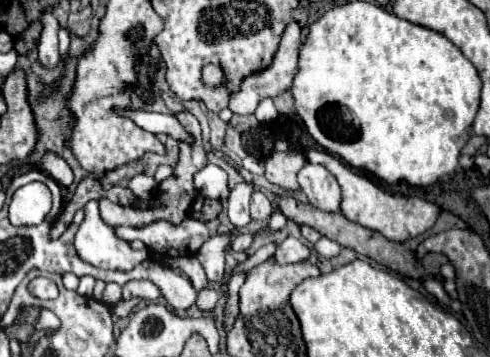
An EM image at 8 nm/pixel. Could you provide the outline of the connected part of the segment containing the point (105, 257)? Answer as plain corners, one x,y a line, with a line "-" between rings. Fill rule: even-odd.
99,202
85,204
85,220
75,234
75,250
83,262
103,270
131,270
147,256
129,246
127,240
115,234
115,228
99,216

